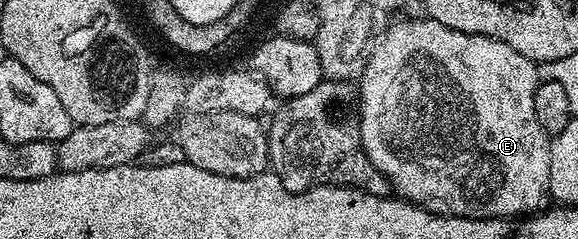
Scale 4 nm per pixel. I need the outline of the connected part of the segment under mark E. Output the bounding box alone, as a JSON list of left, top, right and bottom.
[356,18,551,220]

